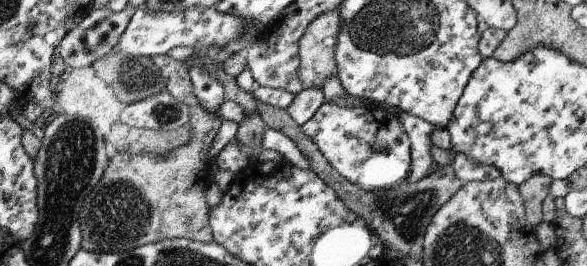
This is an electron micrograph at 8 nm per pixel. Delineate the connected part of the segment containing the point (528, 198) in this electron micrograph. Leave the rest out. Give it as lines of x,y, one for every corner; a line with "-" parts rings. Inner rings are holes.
534,175
518,186
523,198
526,220
533,228
542,222
542,204
550,194
552,179
549,176

